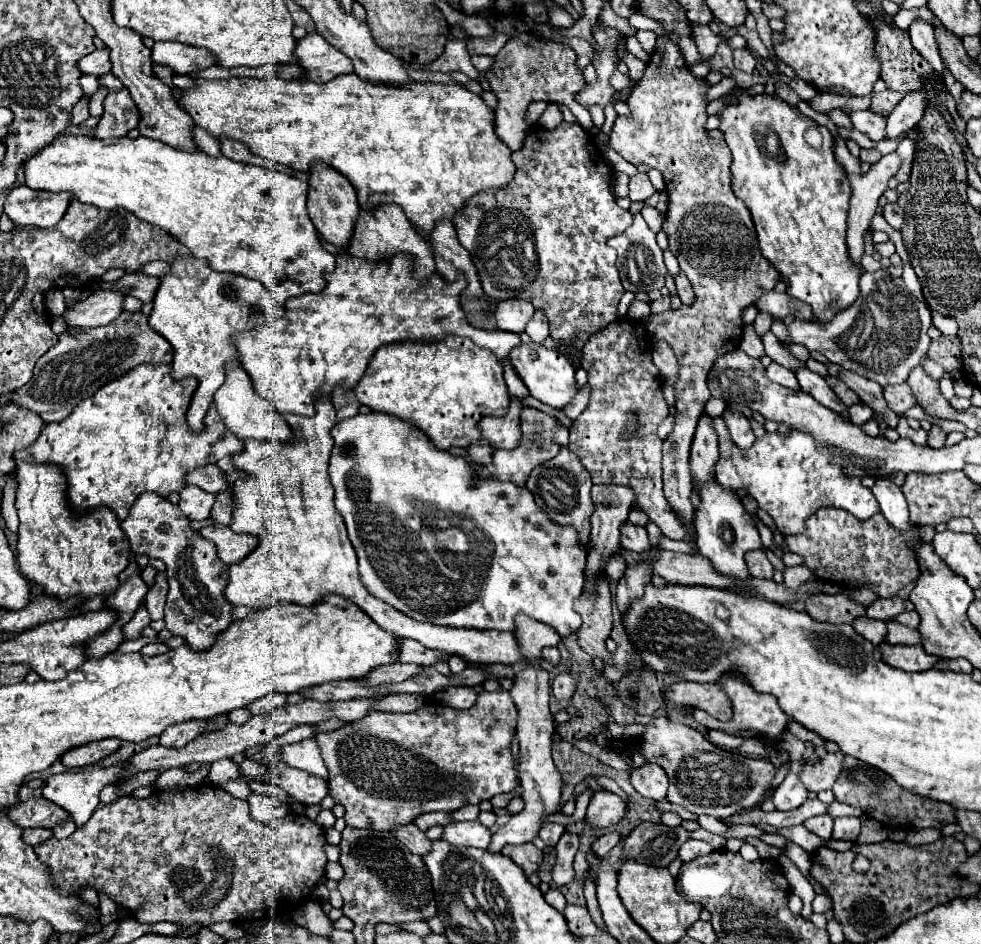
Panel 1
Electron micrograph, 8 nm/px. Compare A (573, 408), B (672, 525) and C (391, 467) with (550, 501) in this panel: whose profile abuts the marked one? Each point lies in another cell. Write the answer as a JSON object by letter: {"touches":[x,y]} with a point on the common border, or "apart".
{"A":"apart","B":{"touches":[582,464]},"C":{"touches":[552,519]}}

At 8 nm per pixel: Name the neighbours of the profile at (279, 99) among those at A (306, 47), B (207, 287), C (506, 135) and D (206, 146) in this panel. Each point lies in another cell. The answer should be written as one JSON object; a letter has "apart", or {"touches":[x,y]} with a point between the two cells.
{"A":{"touches":[327,81]},"B":"apart","C":{"touches":[496,135]},"D":{"touches":[207,132]}}

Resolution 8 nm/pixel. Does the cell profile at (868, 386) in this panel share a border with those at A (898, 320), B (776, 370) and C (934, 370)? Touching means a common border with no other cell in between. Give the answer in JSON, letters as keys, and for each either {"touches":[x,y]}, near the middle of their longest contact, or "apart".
{"A":{"touches":[857,373]},"B":"apart","C":"apart"}

